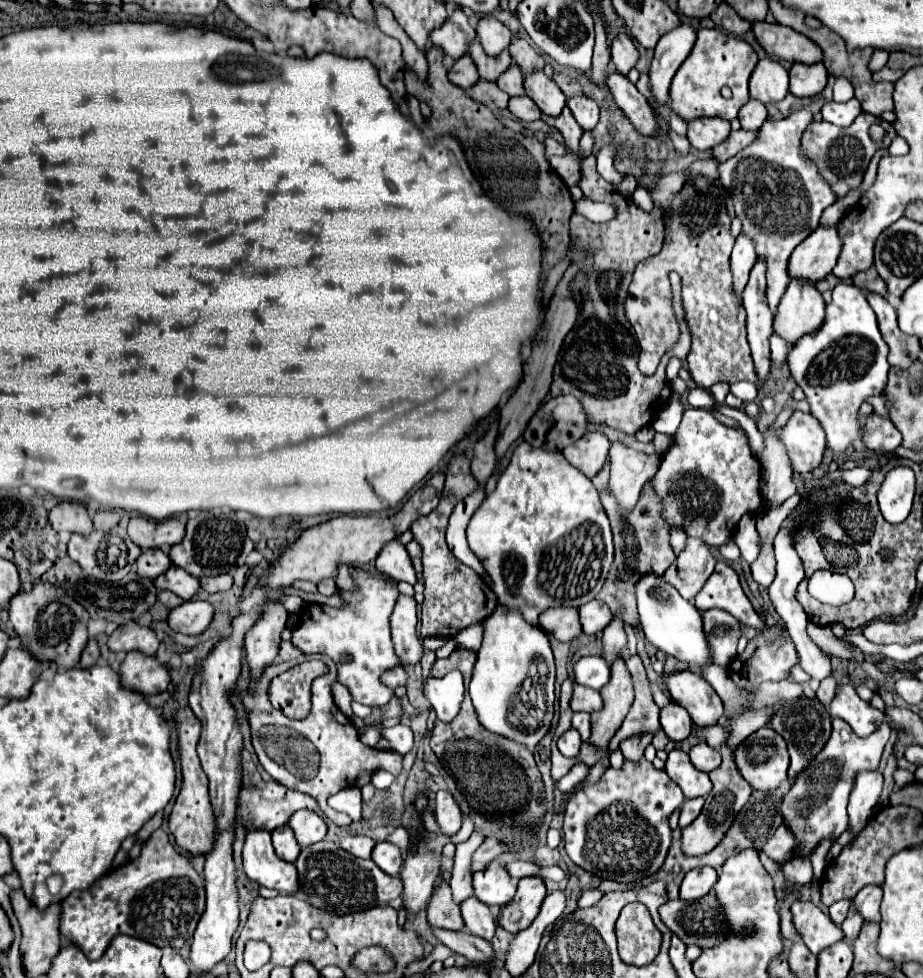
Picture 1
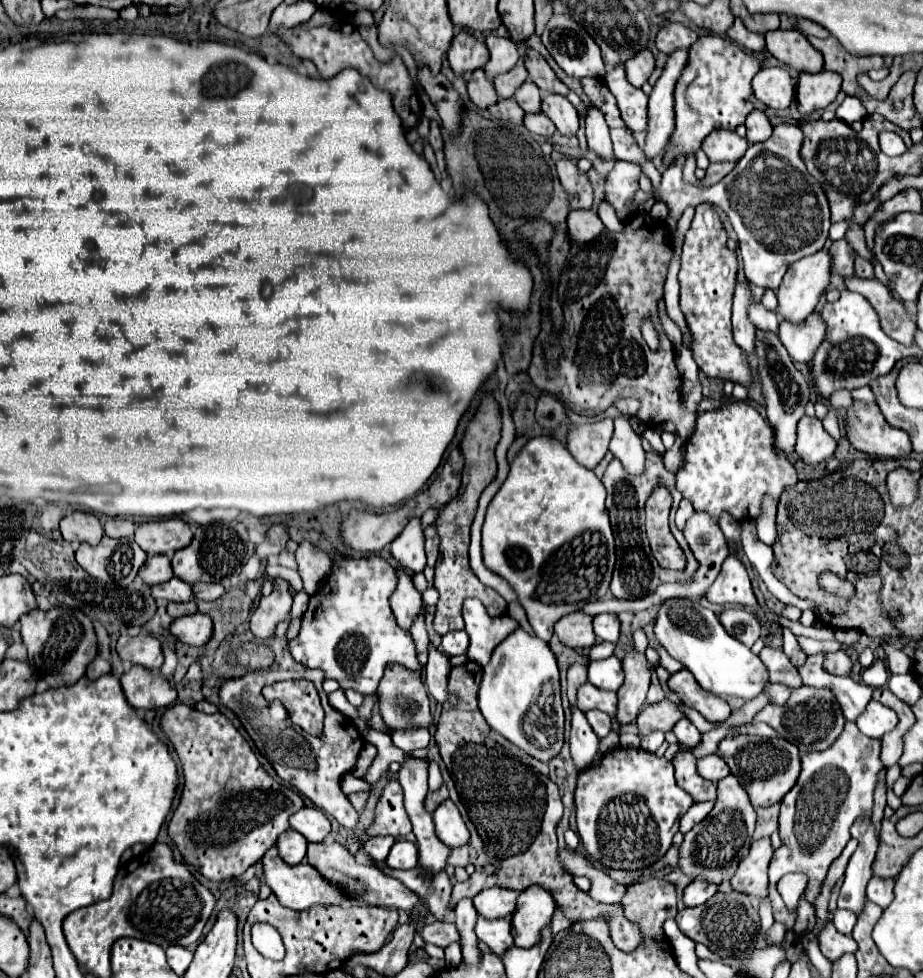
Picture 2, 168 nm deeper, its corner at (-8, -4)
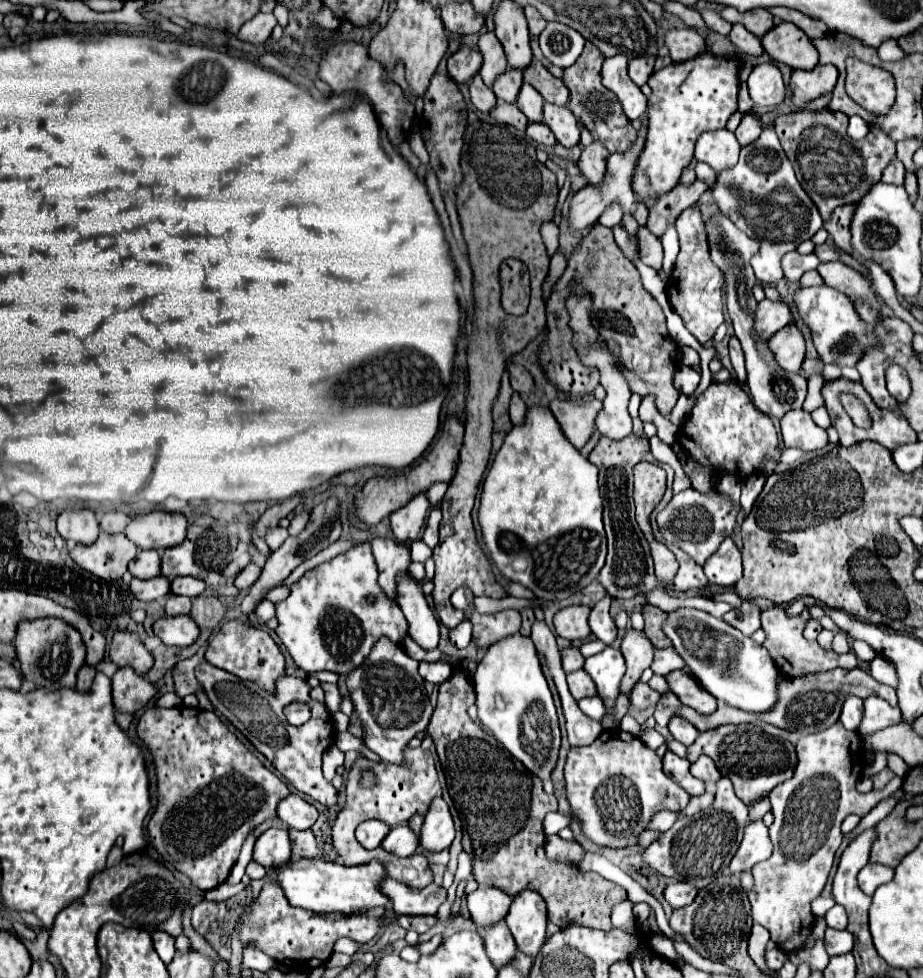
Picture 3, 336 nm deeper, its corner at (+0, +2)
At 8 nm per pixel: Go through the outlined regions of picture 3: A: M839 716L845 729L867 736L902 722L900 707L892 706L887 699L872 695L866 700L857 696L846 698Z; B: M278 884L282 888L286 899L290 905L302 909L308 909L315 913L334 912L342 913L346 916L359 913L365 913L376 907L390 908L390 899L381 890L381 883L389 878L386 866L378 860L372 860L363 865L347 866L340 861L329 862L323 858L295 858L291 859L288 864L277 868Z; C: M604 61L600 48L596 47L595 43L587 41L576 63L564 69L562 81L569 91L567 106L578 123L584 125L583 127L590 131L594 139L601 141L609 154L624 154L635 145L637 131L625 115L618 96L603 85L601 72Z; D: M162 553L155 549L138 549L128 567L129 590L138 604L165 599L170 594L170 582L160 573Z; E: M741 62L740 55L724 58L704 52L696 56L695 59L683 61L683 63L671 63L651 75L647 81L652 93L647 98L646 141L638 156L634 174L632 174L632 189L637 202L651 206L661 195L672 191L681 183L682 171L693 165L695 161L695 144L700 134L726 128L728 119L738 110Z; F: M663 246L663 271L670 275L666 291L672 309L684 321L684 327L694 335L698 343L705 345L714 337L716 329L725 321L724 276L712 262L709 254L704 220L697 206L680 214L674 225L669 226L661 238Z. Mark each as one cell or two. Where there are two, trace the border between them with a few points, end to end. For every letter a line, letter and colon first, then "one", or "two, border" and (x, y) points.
A: two, border (864, 700), (863, 714), (857, 730)
B: one
C: one
D: two, border (160, 574), (147, 579), (130, 577)
E: one
F: two, border (674, 225), (678, 239), (678, 252), (670, 274)

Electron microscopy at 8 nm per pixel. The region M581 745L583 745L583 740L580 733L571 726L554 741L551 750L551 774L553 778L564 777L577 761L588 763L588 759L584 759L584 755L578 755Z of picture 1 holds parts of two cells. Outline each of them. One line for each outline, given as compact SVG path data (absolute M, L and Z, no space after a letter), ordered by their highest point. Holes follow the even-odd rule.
M571 726L554 741L554 746L557 747L558 752L568 758L576 758L581 745L583 745L583 740L580 733Z
M553 746L551 751L551 774L555 779L564 777L577 761L588 763L588 759L584 759L584 755L577 755L576 758L564 757L558 752L556 746Z

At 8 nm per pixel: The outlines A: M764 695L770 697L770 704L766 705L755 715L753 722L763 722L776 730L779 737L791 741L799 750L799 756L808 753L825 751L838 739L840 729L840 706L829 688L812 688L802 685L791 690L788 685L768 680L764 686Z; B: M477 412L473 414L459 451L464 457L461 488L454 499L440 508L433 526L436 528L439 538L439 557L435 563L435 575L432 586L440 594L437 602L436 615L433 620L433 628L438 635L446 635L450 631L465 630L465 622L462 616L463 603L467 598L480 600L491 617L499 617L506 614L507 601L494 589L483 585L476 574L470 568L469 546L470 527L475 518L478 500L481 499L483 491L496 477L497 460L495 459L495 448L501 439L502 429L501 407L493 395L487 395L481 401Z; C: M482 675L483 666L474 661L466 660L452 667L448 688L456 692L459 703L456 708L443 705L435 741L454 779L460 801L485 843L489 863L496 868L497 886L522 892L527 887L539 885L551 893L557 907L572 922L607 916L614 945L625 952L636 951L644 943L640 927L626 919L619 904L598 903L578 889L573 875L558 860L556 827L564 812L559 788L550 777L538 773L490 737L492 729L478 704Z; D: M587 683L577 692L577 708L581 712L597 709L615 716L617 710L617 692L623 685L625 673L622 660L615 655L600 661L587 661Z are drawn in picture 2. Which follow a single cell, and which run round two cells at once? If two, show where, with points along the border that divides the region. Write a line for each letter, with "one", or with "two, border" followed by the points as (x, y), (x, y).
A: two, border (791, 690), (784, 704), (770, 704)
B: one
C: one
D: two, border (587, 682), (598, 688), (616, 692)

